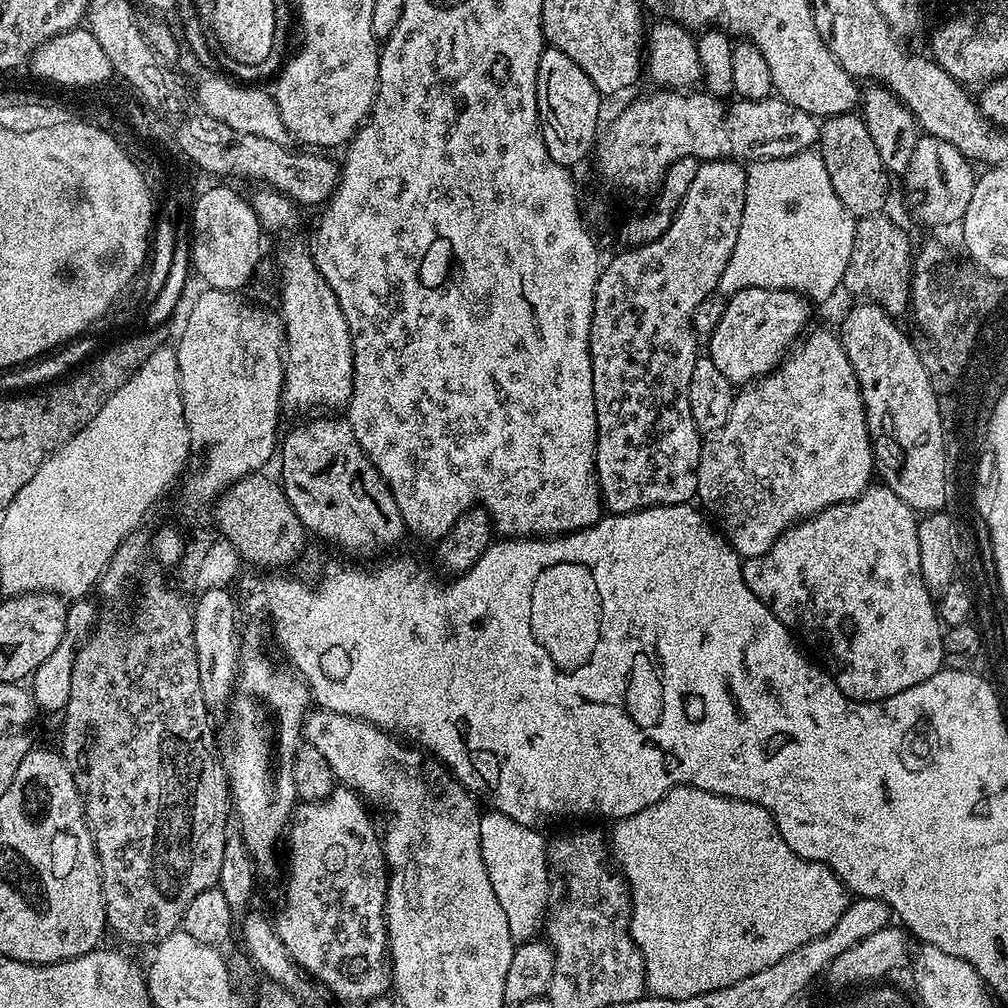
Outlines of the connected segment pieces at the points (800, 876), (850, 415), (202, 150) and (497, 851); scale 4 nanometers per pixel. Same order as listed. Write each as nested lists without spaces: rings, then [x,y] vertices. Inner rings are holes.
[[[681,784],[678,788],[672,788],[656,804],[646,806],[633,816],[625,816],[613,832],[610,832],[610,852],[618,865],[619,871],[632,889],[632,941],[640,947],[640,953],[644,955],[644,969],[648,972],[647,987],[660,988],[661,992],[672,992],[680,980],[680,972],[688,968],[706,966],[706,958],[728,958],[728,948],[742,948],[744,946],[744,932],[760,932],[760,916],[768,916],[768,932],[776,932],[776,936],[768,936],[768,960],[784,959],[786,954],[798,950],[806,942],[814,938],[824,936],[842,918],[844,911],[850,903],[849,893],[840,882],[840,877],[826,864],[819,864],[813,860],[803,860],[782,838],[777,830],[776,823],[772,821],[772,813],[768,812],[760,804],[751,804],[749,800],[733,800],[730,796],[715,796],[701,788],[693,788],[691,784]]]
[[[814,328],[781,360],[780,367],[776,371],[770,372],[768,375],[760,377],[759,380],[741,387],[735,393],[732,409],[724,425],[717,432],[711,433],[700,445],[700,461],[696,471],[696,496],[698,500],[701,500],[699,503],[711,513],[714,520],[714,515],[716,515],[717,521],[715,520],[715,523],[718,525],[719,531],[741,558],[766,554],[770,550],[770,546],[774,546],[774,542],[787,528],[791,528],[792,525],[798,524],[802,520],[807,520],[809,516],[815,516],[823,508],[829,508],[835,504],[844,504],[847,500],[856,500],[874,480],[872,439],[868,433],[866,410],[864,409],[856,371],[846,354],[844,344],[840,341],[839,335],[833,329],[831,332],[828,328]]]
[[[192,110],[192,120],[184,120],[184,128],[180,128],[180,140],[184,140],[184,148],[196,156],[192,164],[197,169],[213,172],[216,176],[245,176],[248,180],[260,180],[256,182],[284,193],[300,206],[323,205],[332,197],[336,181],[340,179],[340,168],[337,161],[335,164],[328,157],[331,155],[313,154],[308,150],[291,152],[291,147],[270,142],[270,138],[258,138],[258,134],[230,130],[226,122],[210,118],[203,110]]]
[[[499,811],[496,816],[485,815],[482,820],[482,843],[484,846],[484,861],[486,862],[486,874],[490,874],[490,886],[494,886],[494,895],[498,897],[498,903],[506,914],[506,922],[510,922],[510,934],[513,941],[527,942],[537,935],[539,928],[546,920],[549,911],[548,904],[548,872],[550,873],[550,861],[548,859],[548,844],[535,831],[535,827],[514,822],[505,812]]]

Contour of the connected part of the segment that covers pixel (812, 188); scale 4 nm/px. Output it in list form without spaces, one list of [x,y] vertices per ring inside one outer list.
[[[819,151],[799,152],[786,158],[758,160],[747,165],[746,206],[742,214],[742,230],[726,270],[722,270],[719,291],[725,297],[747,288],[786,288],[801,293],[813,301],[832,296],[844,283],[850,250],[854,250],[857,217],[842,206],[842,198],[834,194],[826,162]]]

